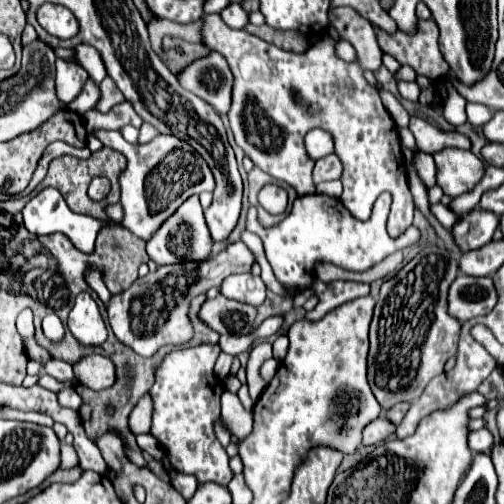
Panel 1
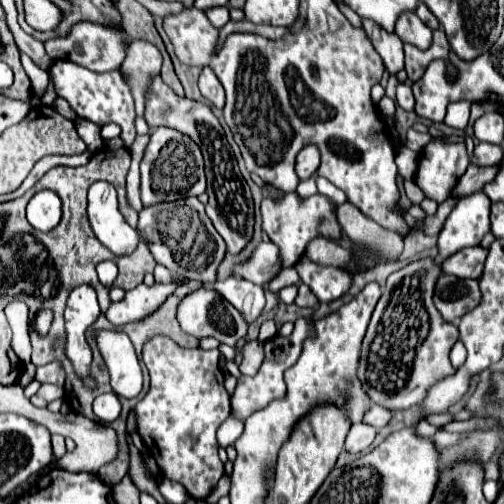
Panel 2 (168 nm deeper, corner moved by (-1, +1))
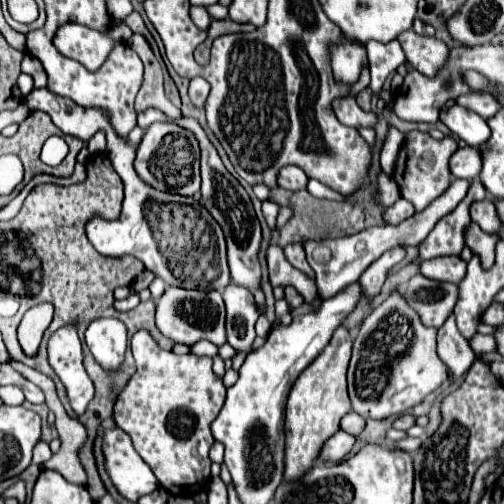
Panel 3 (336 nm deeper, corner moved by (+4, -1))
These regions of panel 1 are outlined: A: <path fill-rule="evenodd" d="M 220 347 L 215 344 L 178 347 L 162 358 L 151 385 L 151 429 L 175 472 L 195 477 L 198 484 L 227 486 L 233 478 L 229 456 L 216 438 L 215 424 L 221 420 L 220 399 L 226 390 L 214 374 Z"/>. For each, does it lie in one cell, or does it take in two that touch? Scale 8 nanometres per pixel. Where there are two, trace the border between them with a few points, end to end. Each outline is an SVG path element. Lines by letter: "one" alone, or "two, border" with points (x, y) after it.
A: one

